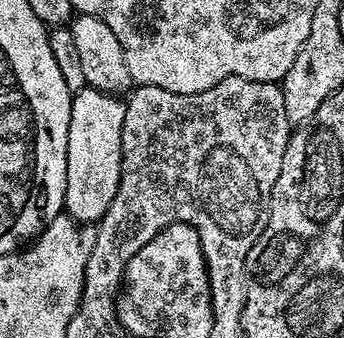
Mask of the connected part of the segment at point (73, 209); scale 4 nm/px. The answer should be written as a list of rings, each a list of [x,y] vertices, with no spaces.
[[[86,85],[73,95],[71,125],[67,129],[67,189],[64,210],[78,224],[96,224],[107,213],[111,201],[115,201],[121,176],[124,116],[124,102],[116,94]]]

